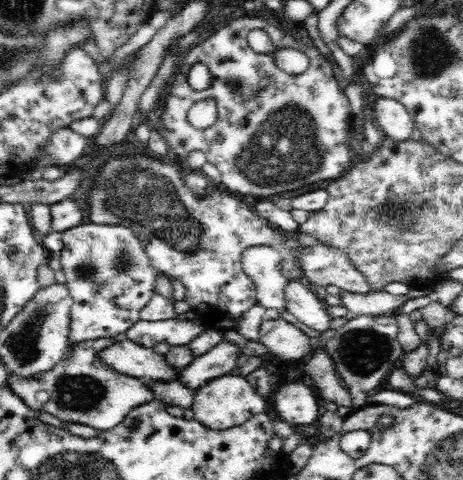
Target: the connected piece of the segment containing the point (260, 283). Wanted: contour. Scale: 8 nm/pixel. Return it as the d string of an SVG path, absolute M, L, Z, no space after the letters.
M272 246L248 248L242 256L244 272L256 286L256 300L264 308L286 308L284 288L290 278L282 272L282 252Z

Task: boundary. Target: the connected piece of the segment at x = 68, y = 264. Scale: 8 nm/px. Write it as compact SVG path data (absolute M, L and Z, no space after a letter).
M80 224L62 232L60 240L62 250L58 256L66 278L64 286L74 300L68 344L126 334L140 322L140 312L156 294L156 278L160 276L152 268L140 238L130 228L116 224Z

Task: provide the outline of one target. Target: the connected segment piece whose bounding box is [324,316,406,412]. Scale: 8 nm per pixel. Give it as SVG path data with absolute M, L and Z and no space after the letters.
M352 316L336 330L332 340L324 346L336 364L336 372L352 396L352 412L366 408L366 396L380 386L380 382L400 366L406 352L398 344L398 320L394 316Z

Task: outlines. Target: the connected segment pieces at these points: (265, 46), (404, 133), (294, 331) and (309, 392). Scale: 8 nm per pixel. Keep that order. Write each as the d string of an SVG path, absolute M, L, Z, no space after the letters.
M252 30L248 32L246 36L246 42L248 42L248 48L256 54L268 54L268 52L274 52L276 56L276 64L286 72L286 74L302 74L308 70L310 66L310 58L298 50L288 50L288 48L282 48L282 50L276 50L270 36L262 30Z
M378 98L374 102L374 116L376 116L376 126L384 132L386 140L394 142L410 140L412 130L416 128L410 112L398 100Z
M264 320L260 324L260 342L268 348L268 352L278 354L280 360L302 360L316 344L306 338L298 328L288 324L286 320Z
M282 382L270 402L270 412L290 426L314 424L316 416L320 416L320 408L320 396L306 382Z

